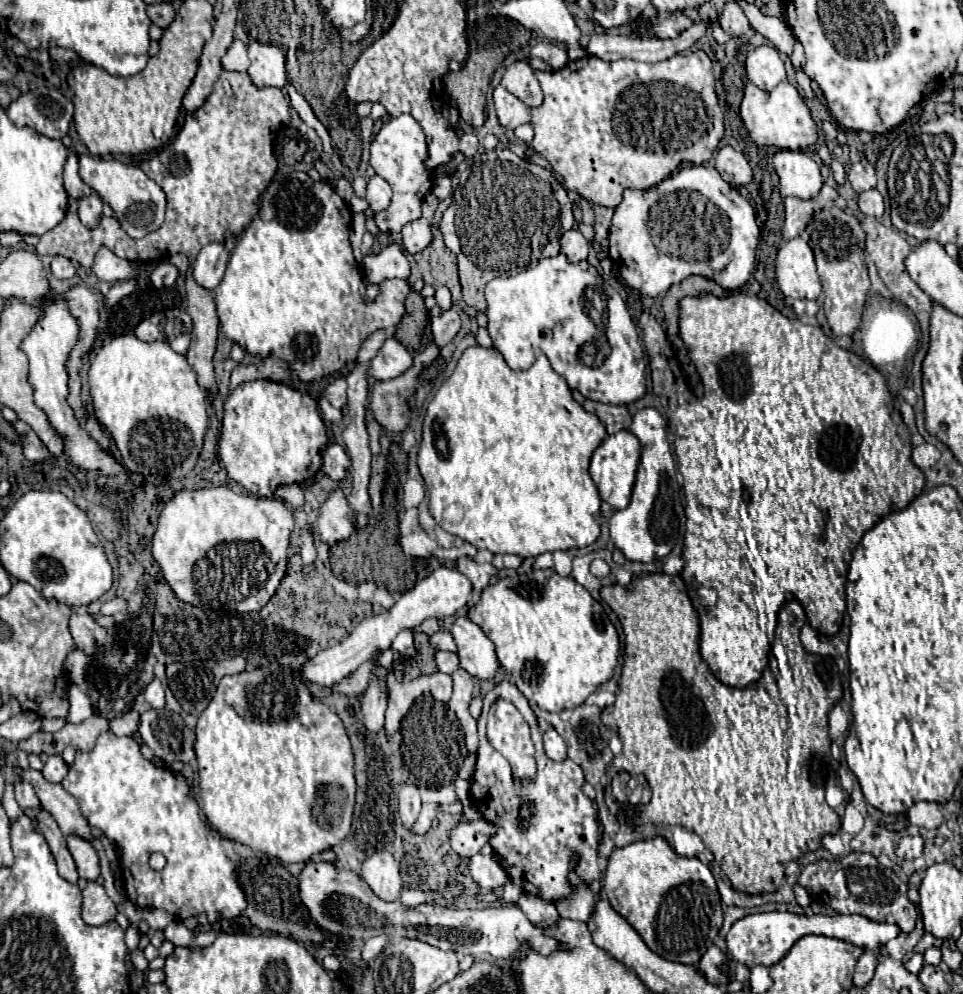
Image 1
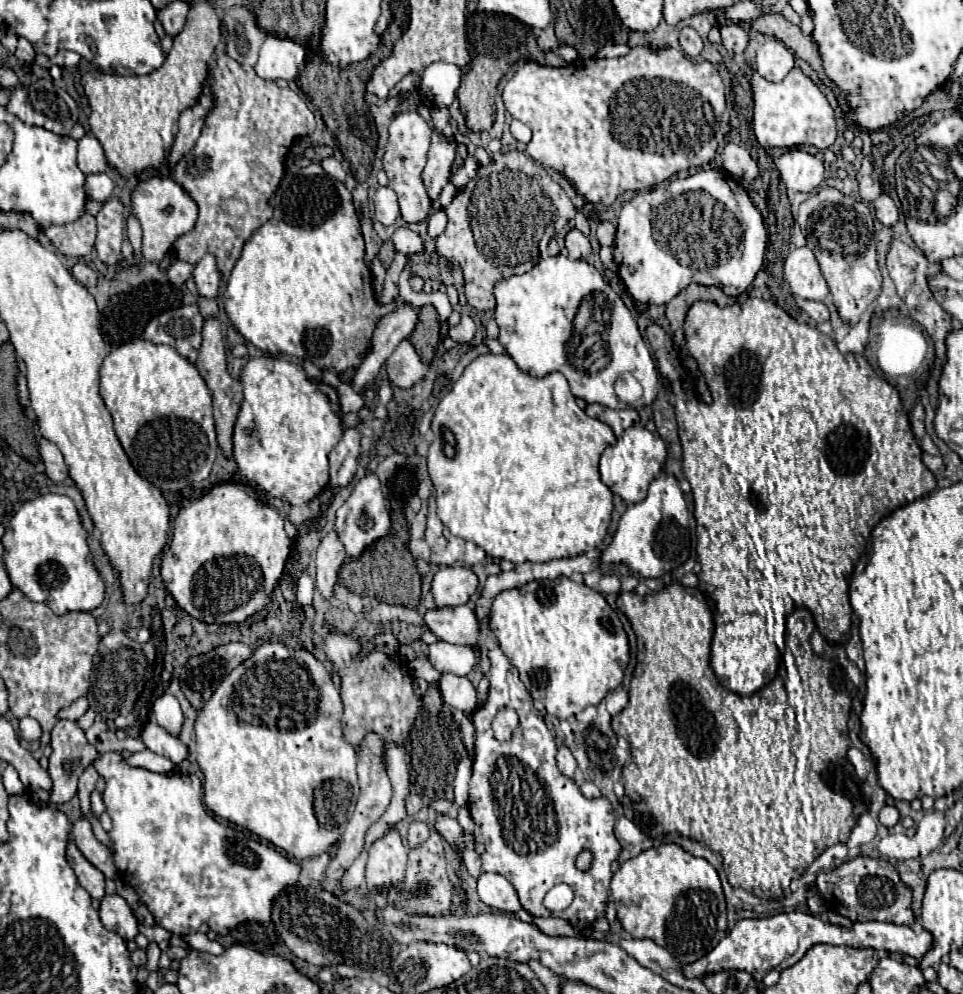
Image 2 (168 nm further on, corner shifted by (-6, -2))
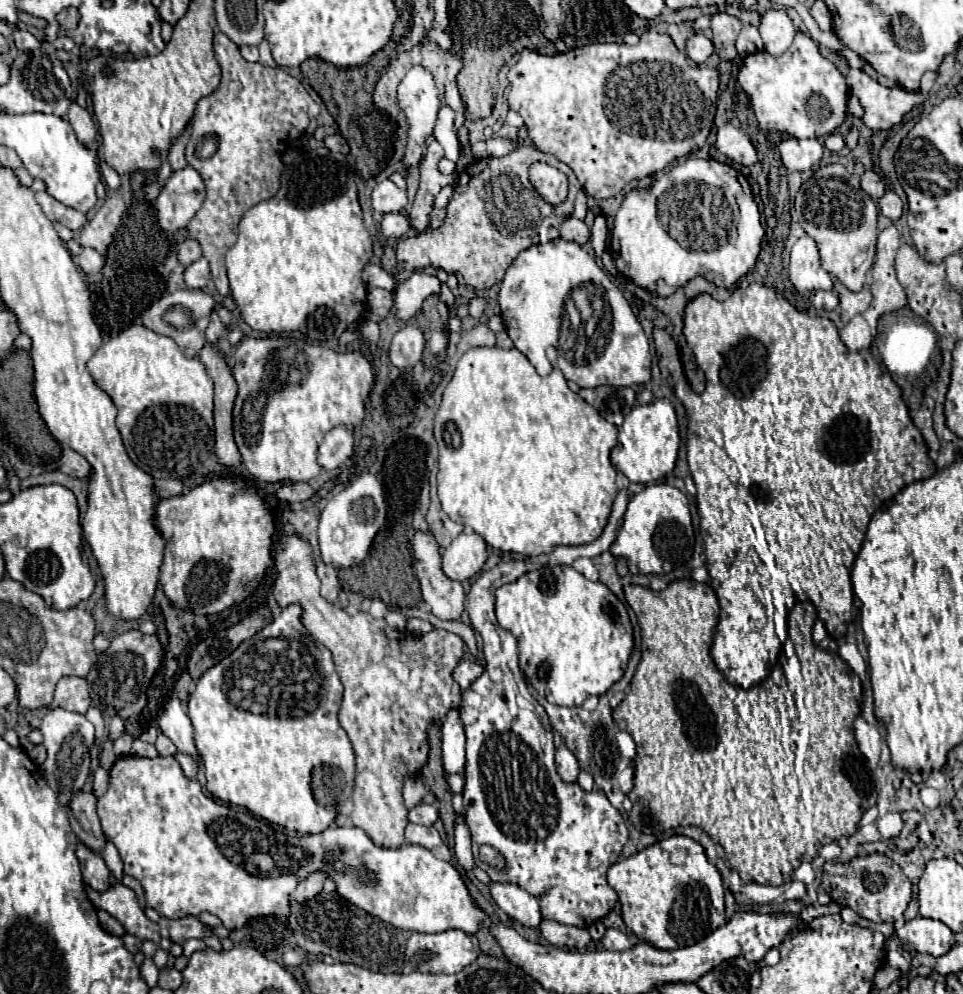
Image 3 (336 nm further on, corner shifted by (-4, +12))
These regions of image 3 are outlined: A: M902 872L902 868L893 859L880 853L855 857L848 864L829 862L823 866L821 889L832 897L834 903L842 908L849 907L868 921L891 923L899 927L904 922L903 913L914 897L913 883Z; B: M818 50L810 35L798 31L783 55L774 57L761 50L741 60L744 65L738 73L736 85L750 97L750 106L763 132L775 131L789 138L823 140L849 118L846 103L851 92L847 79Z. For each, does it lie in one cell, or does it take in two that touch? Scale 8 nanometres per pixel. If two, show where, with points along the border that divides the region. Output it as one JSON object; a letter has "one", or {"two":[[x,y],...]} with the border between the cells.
{"A":"one","B":"one"}

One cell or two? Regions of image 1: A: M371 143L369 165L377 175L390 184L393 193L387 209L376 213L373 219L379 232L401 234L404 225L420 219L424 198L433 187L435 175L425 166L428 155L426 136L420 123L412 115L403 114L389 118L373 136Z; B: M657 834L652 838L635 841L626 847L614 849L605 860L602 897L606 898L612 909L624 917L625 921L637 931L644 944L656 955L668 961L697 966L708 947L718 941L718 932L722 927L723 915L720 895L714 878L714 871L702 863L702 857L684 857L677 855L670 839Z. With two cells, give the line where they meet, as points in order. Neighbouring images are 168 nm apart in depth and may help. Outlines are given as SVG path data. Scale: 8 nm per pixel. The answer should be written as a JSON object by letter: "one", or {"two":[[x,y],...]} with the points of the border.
{"A":"one","B":"one"}

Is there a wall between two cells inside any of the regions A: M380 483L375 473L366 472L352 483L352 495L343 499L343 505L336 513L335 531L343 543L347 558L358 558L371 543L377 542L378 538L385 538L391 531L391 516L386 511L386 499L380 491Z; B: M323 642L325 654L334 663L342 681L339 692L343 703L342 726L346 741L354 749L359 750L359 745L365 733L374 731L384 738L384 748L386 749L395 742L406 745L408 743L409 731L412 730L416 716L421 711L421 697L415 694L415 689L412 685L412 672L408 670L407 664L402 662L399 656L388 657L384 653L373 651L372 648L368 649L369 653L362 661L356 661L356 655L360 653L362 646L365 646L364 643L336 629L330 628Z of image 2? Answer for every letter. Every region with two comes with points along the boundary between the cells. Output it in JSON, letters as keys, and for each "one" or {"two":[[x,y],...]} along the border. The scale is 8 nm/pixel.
{"A":"one","B":"one"}

